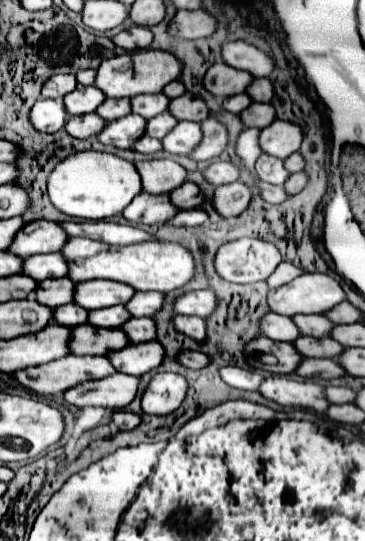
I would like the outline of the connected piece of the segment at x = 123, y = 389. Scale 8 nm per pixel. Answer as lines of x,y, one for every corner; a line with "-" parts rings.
115,373
115,377
105,377
103,381
85,381
75,389
67,391
63,397
67,403
77,407
101,405
109,409
127,407
139,389
139,377

